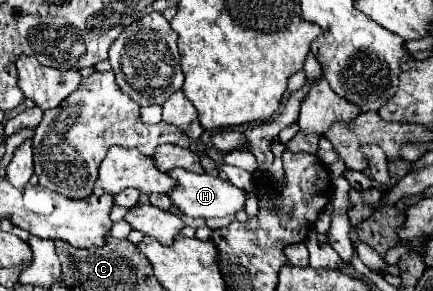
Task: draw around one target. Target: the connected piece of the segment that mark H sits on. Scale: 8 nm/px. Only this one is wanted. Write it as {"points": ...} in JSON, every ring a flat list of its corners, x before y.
{"points":[[175,168,169,172,169,176,177,182,173,190,167,192,171,204,185,216,191,218,223,218,229,214,235,214,243,210,245,202,245,192,231,182,223,182,219,176,209,176,209,174,193,174,183,168]]}

